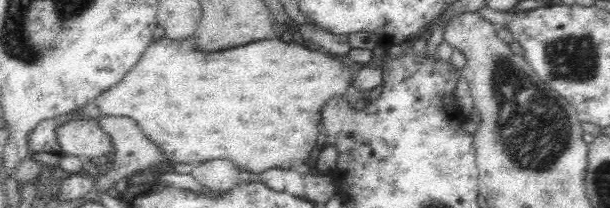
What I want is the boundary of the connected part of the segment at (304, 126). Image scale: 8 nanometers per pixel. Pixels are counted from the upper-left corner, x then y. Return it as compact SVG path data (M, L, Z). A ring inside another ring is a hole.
M274 35L227 50L221 49L213 54L201 54L192 37L171 41L164 36L151 41L143 56L137 61L137 66L129 70L129 74L117 86L113 86L113 90L105 90L105 94L99 94L95 102L100 109L100 114L131 116L143 128L145 136L152 140L159 147L159 150L163 151L169 167L174 164L193 164L207 162L213 158L225 158L225 160L231 160L241 171L260 173L270 168L283 168L285 170L293 169L307 175L311 171L310 163L306 162L311 162L309 152L315 148L317 136L320 134L319 124L321 124L323 104L331 98L341 98L347 92L347 88L355 82L355 76L357 76L357 70L351 70L347 64L343 64L339 58L335 58L335 55L331 56L331 53L327 54L327 51L323 51L323 49L311 48L308 45L294 42L285 43Z

